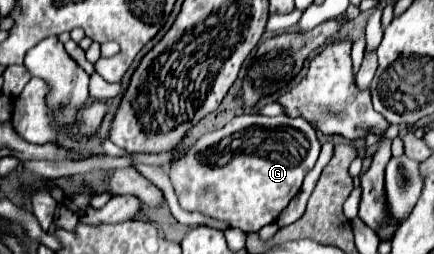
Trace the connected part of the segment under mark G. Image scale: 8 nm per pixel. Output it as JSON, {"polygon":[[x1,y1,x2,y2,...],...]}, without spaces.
{"polygon":[[242,114,242,116,236,116,232,122,228,122,222,130,214,130,206,136,202,136,194,146,192,150,178,162,172,164,170,168,170,180,172,180,172,186,176,190,176,196,180,200,180,206,188,212,200,212,204,216,210,216,210,218,216,218,216,220,224,220,228,222,232,228,240,228,242,232,258,232,260,228,268,226,268,224,274,224,276,218,280,216,280,212,288,206,288,202,298,194,300,186,302,186,302,180,304,176,314,168,316,160,318,160,318,154,320,154,320,142,318,142,318,134,316,130,312,130,312,126,308,126,308,122,304,122,302,118,288,118,288,116,274,116,274,118,268,118,268,116,256,116,256,114]]}

